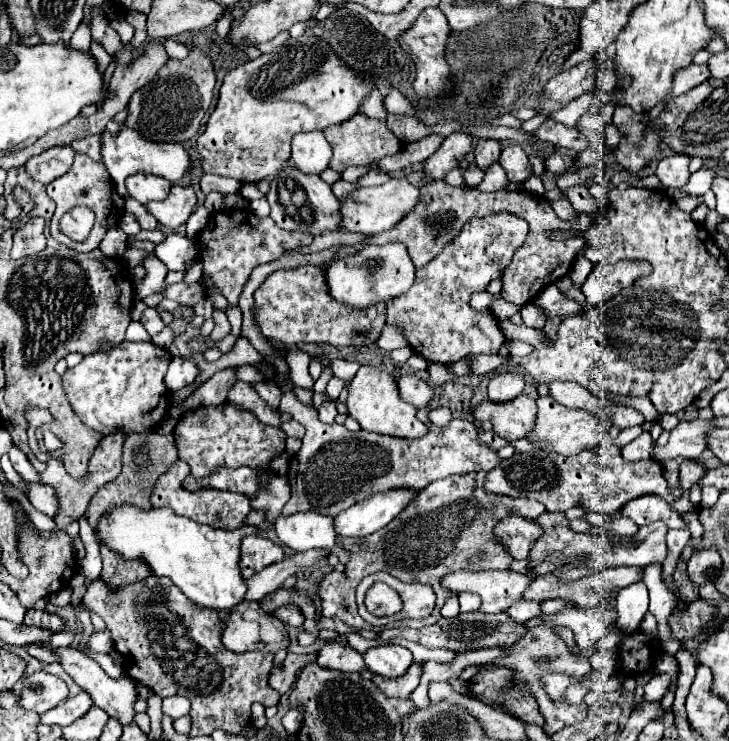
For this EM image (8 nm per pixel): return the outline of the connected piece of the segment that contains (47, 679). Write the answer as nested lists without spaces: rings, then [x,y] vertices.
[[[34,672],[22,680],[22,688],[18,688],[18,704],[24,710],[32,710],[36,714],[44,714],[50,708],[58,706],[62,700],[66,700],[68,688],[64,680],[46,674],[46,672]]]

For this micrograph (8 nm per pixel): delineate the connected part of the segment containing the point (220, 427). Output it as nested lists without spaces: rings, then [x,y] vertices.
[[[224,402],[220,406],[202,406],[202,408],[190,410],[176,424],[174,438],[176,438],[176,446],[178,446],[178,458],[184,460],[190,466],[190,476],[194,476],[194,478],[206,478],[214,472],[220,472],[222,468],[248,466],[248,468],[254,468],[254,470],[264,470],[264,468],[268,470],[272,458],[286,450],[286,434],[280,428],[262,424],[254,414],[244,412],[242,408],[238,408],[230,402]]]

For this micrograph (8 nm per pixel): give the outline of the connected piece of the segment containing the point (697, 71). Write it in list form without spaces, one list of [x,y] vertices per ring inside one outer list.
[[[690,64],[686,68],[680,68],[676,74],[674,74],[674,82],[672,82],[672,90],[670,90],[670,100],[692,90],[694,86],[702,84],[704,80],[710,78],[710,72],[706,68],[706,64],[702,66],[696,66],[696,64]]]

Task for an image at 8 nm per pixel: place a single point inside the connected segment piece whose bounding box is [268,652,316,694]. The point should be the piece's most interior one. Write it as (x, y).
(282, 677)

